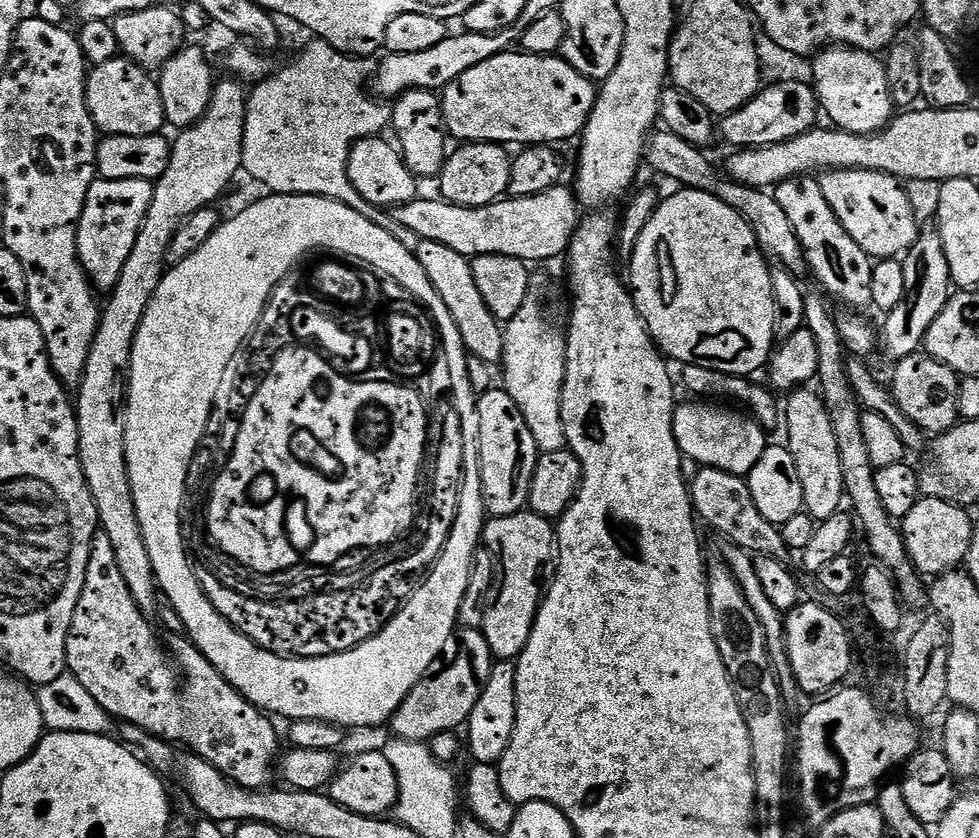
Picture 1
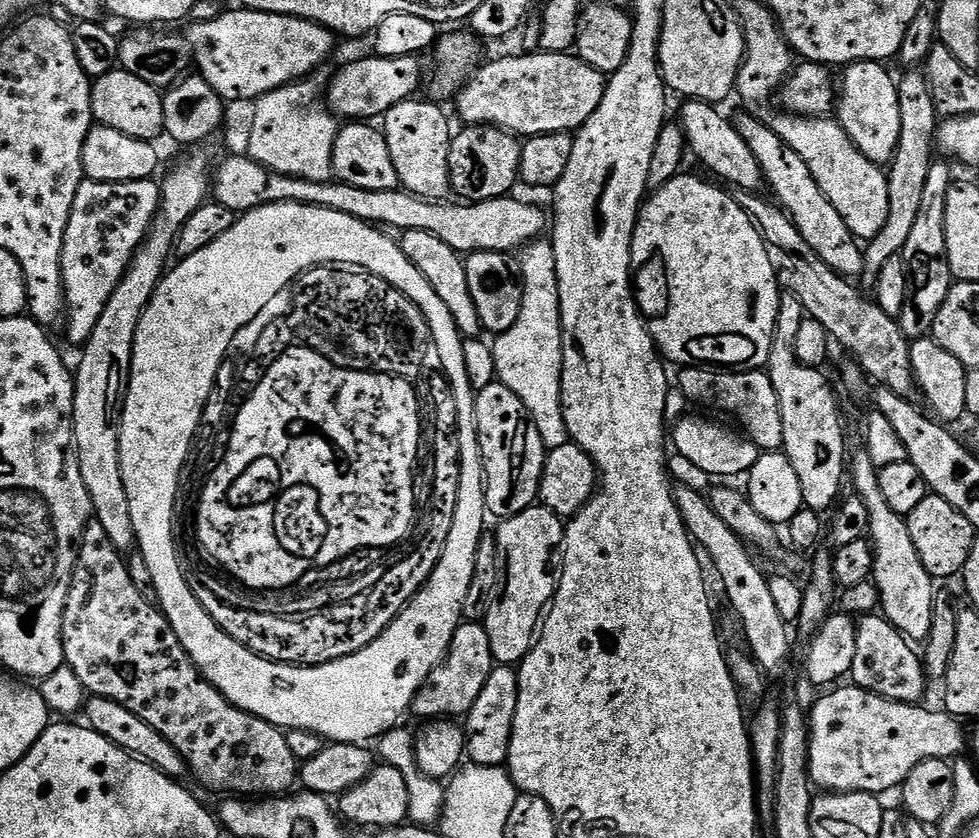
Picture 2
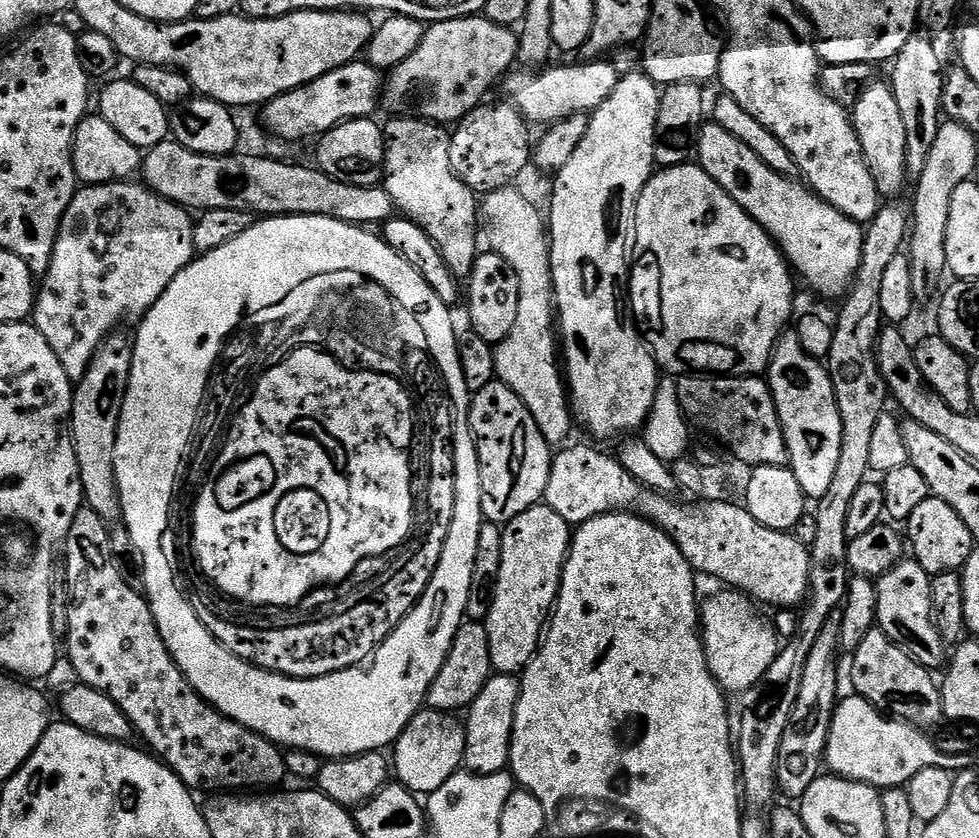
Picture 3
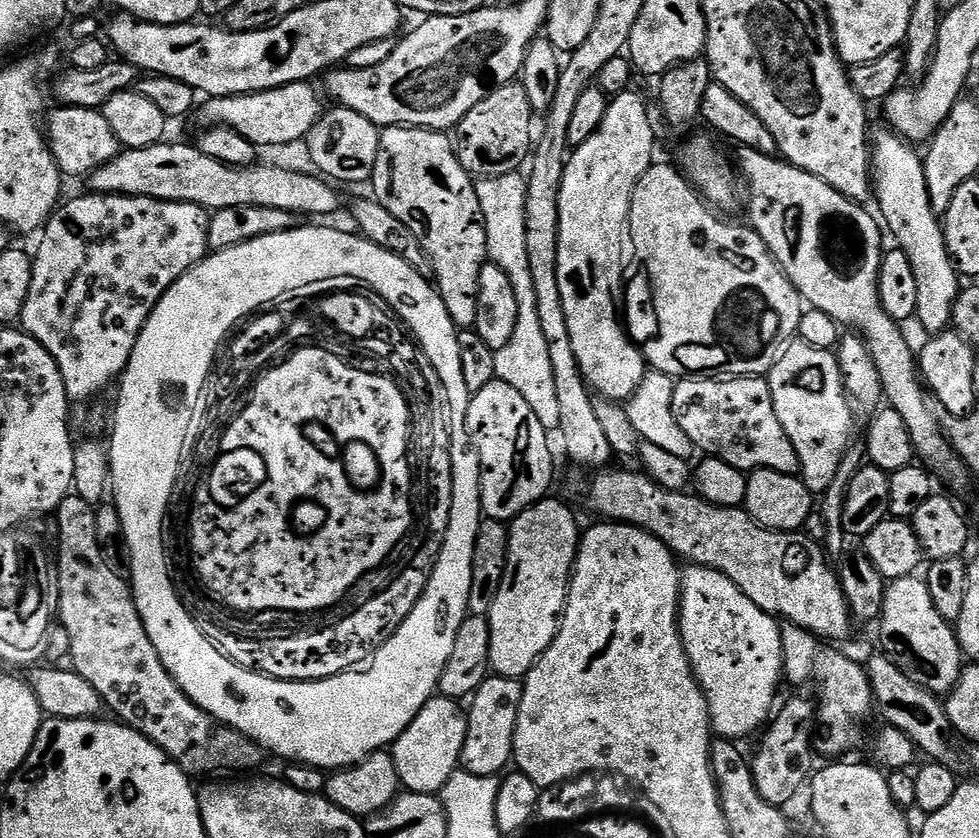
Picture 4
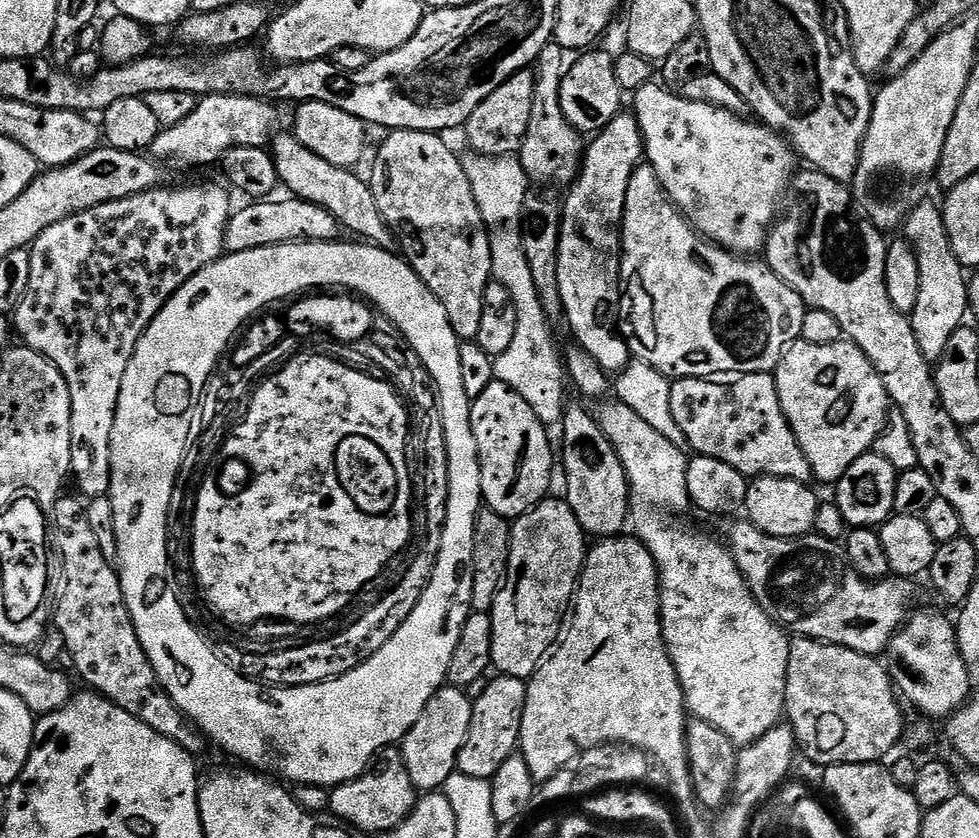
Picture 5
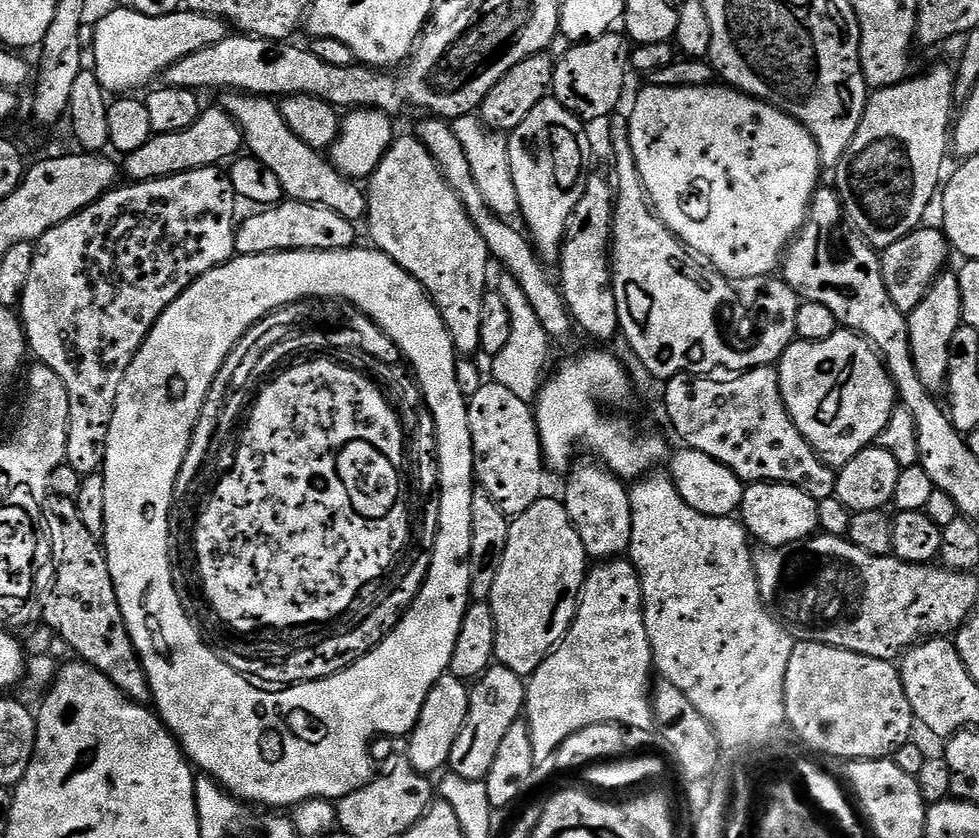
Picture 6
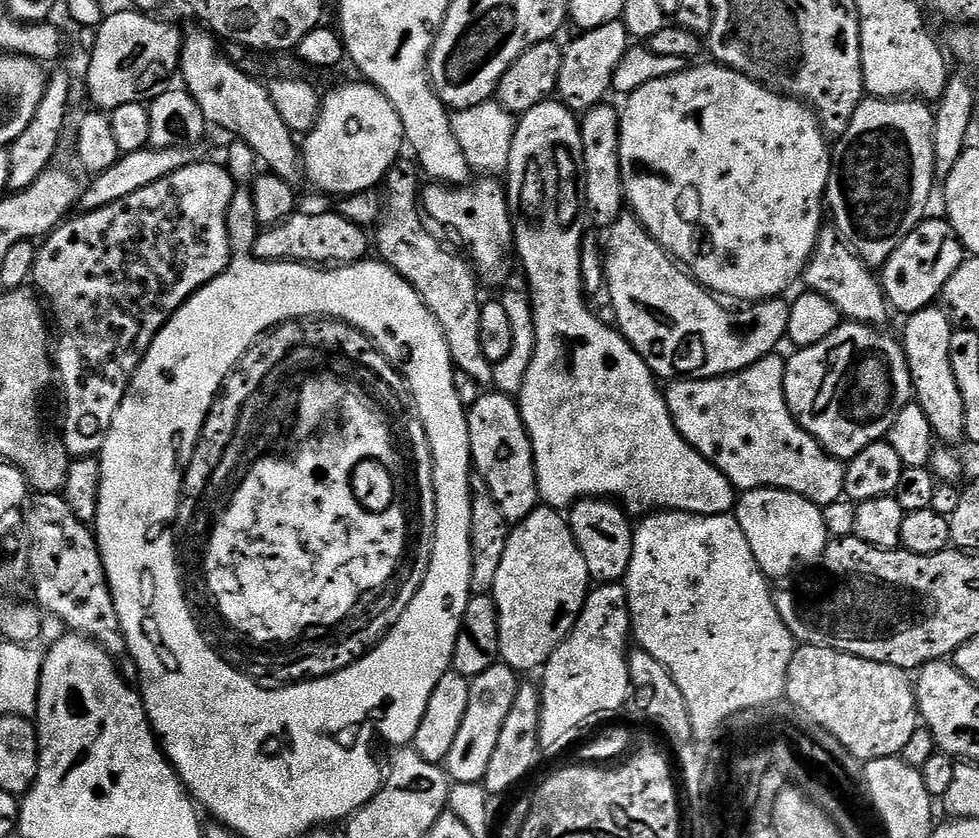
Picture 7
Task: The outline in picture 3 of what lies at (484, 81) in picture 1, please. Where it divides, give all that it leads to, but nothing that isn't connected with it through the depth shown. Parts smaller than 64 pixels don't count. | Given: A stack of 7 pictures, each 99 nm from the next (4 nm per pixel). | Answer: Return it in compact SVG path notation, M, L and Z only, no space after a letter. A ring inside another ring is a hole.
M604 58L579 63L564 64L561 68L548 66L543 70L513 71L511 74L503 77L502 80L502 88L504 84L504 92L508 95L505 97L524 115L525 120L533 125L544 124L543 126L551 126L560 120L565 120L577 114L591 114L595 112L598 106L602 106L602 102L606 102L606 98L610 98L610 94L614 94L614 86L620 81L621 75L614 70L611 62Z

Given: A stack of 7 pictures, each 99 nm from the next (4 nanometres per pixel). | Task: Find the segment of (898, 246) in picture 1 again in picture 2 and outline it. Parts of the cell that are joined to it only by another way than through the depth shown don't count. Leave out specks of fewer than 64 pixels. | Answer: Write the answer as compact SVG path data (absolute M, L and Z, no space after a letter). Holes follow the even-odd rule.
M779 115L770 120L774 134L778 134L778 138L782 138L782 142L790 146L806 166L810 166L814 182L822 186L822 194L826 194L830 206L842 214L842 222L846 222L853 236L860 242L876 237L882 226L886 226L886 216L890 214L890 190L885 169L870 162L866 154L857 150L846 130L835 119Z

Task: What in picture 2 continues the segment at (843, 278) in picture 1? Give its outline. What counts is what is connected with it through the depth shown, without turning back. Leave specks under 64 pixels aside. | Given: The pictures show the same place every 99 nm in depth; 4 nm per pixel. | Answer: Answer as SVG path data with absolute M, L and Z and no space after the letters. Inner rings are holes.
M740 112L734 116L734 126L738 134L742 134L746 146L750 146L760 173L764 175L764 184L772 187L772 192L776 195L775 203L791 216L802 238L806 238L810 250L814 250L814 254L840 276L859 277L864 271L861 245L846 226L846 222L842 222L842 214L838 214L838 210L830 206L826 194L822 194L822 186L814 182L810 166L806 166L806 162L802 162L802 158L798 158L798 154L794 154L794 150L790 150L790 146L786 146L782 138L778 138L778 134L774 134L771 126L765 121L763 124L762 121L755 120L750 113Z

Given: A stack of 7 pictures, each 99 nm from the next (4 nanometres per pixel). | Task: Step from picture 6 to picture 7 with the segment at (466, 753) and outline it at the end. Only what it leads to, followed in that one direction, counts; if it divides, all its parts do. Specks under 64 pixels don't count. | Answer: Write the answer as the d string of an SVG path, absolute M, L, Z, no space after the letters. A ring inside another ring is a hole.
M497 662L491 664L482 674L471 677L470 702L466 702L466 714L462 717L462 726L454 737L454 746L444 759L443 767L453 785L472 783L483 785L486 770L490 766L490 757L494 754L506 714L514 706L514 694L520 688L518 674L509 664Z

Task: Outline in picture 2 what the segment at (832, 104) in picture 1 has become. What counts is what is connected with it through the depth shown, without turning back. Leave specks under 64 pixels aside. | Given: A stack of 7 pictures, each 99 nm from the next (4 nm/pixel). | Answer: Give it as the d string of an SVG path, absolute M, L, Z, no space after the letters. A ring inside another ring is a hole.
M862 60L858 64L847 65L843 69L844 81L838 84L838 123L846 130L846 134L854 142L854 146L862 154L870 158L870 162L884 166L896 154L900 137L900 111L898 110L897 81L887 72L883 63L874 60Z

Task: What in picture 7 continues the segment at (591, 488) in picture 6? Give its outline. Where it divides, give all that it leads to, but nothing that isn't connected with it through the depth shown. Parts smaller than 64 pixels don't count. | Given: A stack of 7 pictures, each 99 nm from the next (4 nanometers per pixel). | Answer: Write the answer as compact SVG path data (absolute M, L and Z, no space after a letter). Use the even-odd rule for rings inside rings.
M585 498L572 505L566 519L574 534L574 542L578 542L578 550L582 550L582 558L586 558L589 577L597 585L623 581L634 550L634 524L623 507L608 498Z

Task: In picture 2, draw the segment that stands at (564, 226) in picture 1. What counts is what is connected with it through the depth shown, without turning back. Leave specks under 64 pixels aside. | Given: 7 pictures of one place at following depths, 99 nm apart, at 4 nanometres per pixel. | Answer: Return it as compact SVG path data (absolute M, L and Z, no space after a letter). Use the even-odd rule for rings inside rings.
M245 156L227 157L224 165L217 167L210 189L215 203L226 206L231 212L243 214L252 212L255 208L261 208L267 204L309 204L315 208L329 208L342 214L350 214L350 218L358 218L363 224L383 226L388 228L400 228L401 233L410 230L426 230L426 234L434 234L434 238L442 238L446 246L453 248L455 252L467 254L470 252L511 252L531 244L532 241L541 239L549 227L550 220L544 217L540 208L532 204L523 204L520 200L512 200L511 195L500 196L496 200L478 200L475 202L433 202L423 200L421 196L413 196L411 192L405 192L400 188L394 190L362 190L358 186L341 184L339 182L314 182L303 180L302 177L292 177L286 174L272 172L264 168L258 161Z

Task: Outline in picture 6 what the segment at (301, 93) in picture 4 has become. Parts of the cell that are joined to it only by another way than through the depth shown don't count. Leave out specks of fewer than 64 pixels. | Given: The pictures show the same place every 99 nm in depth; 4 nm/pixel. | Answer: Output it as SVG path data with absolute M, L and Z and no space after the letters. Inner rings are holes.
M220 106L205 107L200 117L190 126L186 126L186 130L153 135L152 139L146 142L146 146L138 146L138 150L127 153L123 157L122 168L123 171L124 168L128 171L127 179L132 182L161 180L190 170L223 165L223 160L231 161L244 147L244 134L229 112L225 112Z

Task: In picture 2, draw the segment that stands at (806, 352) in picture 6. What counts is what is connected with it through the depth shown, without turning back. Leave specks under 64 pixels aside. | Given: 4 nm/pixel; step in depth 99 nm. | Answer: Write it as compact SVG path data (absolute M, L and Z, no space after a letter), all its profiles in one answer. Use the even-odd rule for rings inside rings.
M787 294L781 295L780 313L772 335L766 371L774 382L778 406L782 410L782 451L794 466L798 482L802 482L804 507L824 514L828 507L831 509L841 499L840 487L846 484L844 428L840 425L840 408L836 405L836 396L823 376L825 373L821 369L806 366L796 357L798 329L802 327L804 319L806 313L802 302Z

